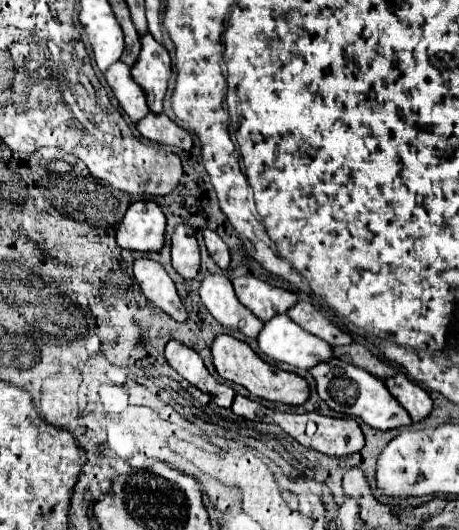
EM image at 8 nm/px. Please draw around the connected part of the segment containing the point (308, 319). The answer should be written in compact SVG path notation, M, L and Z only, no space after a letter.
M299 301L293 309L287 311L287 315L307 333L321 337L323 341L327 341L329 345L349 345L351 343L351 335L343 333L339 327L335 327L329 319L325 319L311 303L303 303Z

